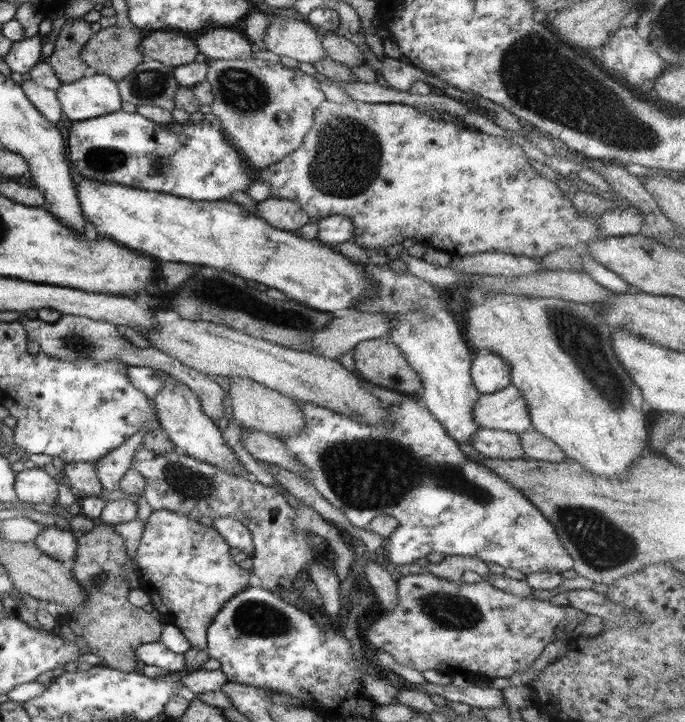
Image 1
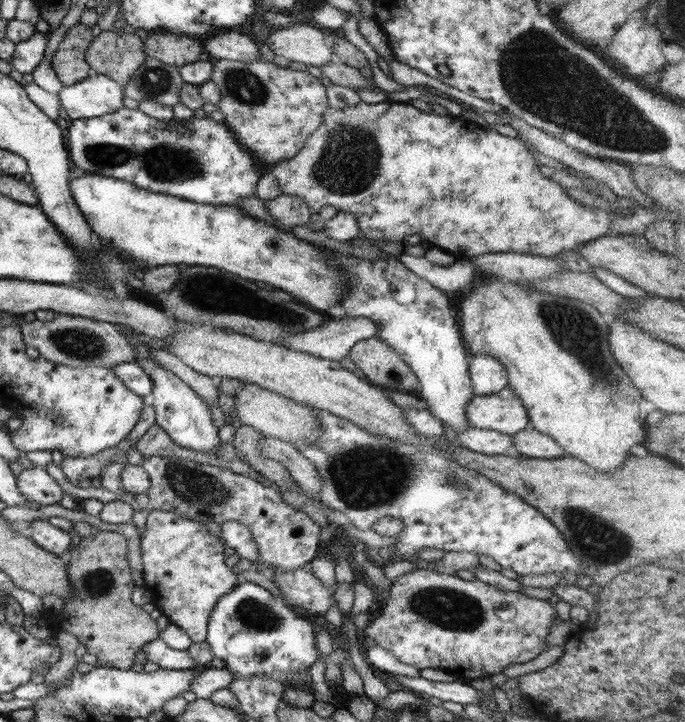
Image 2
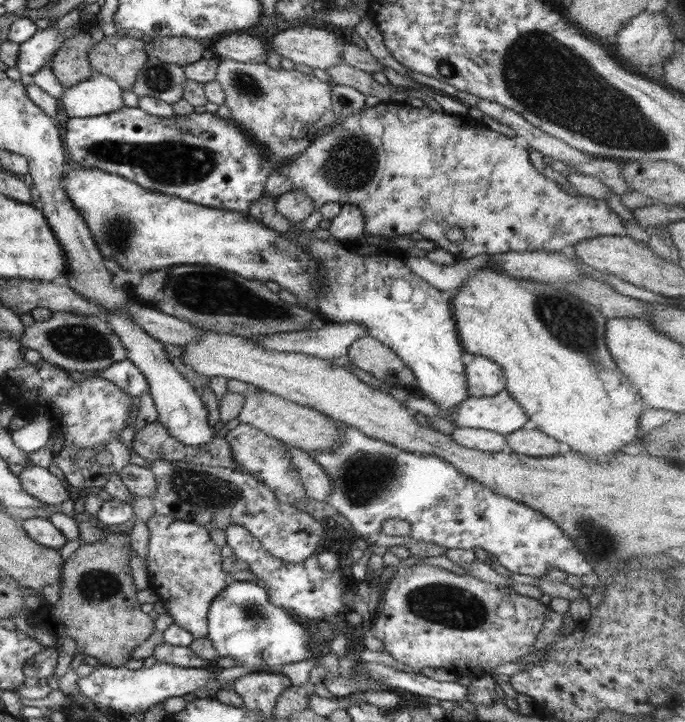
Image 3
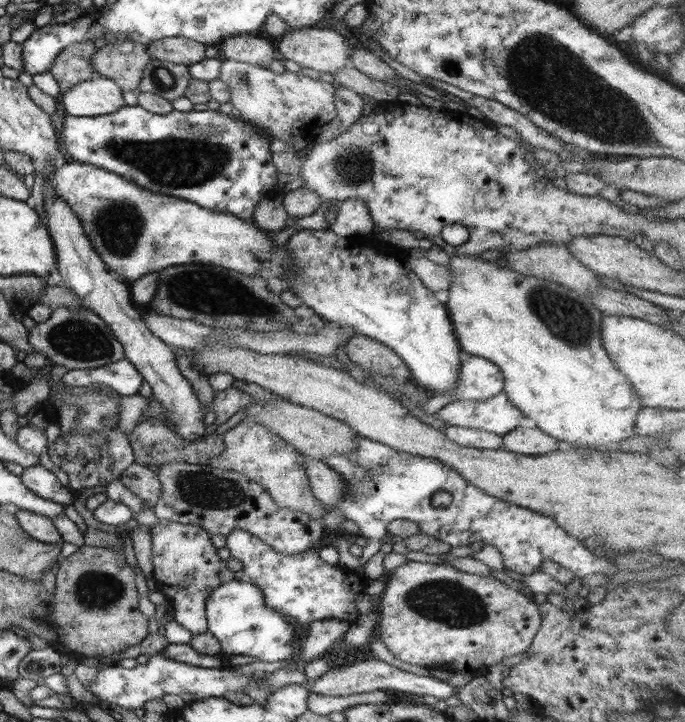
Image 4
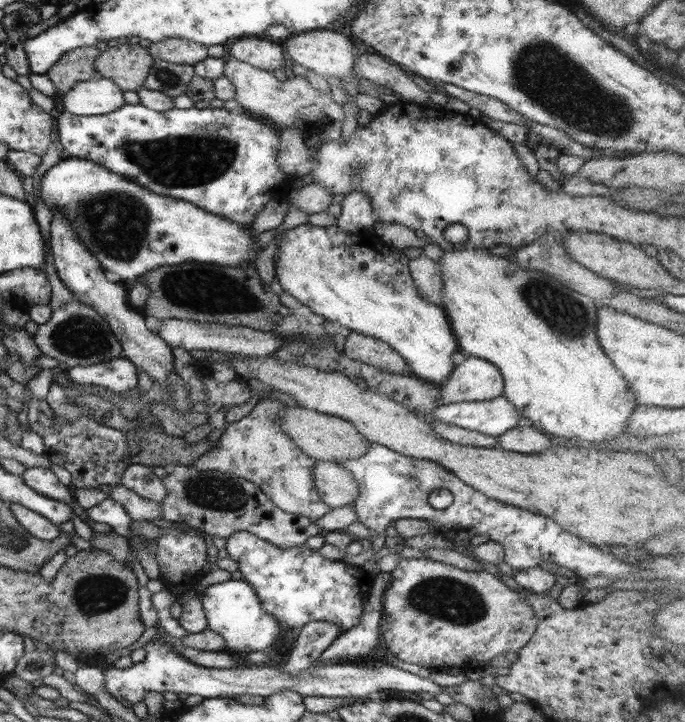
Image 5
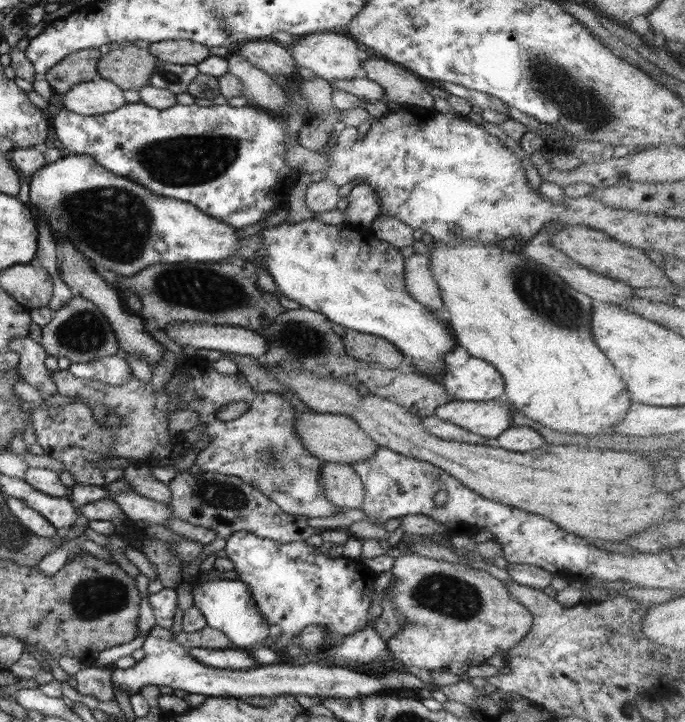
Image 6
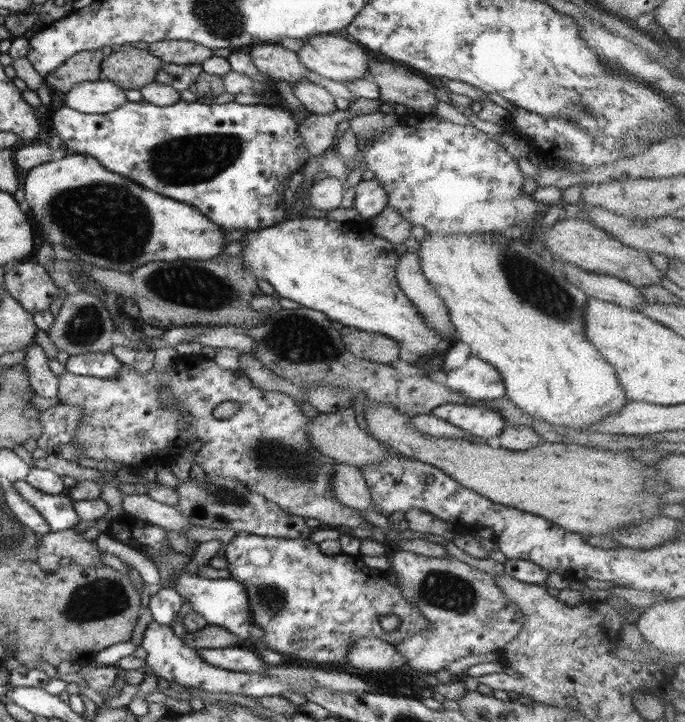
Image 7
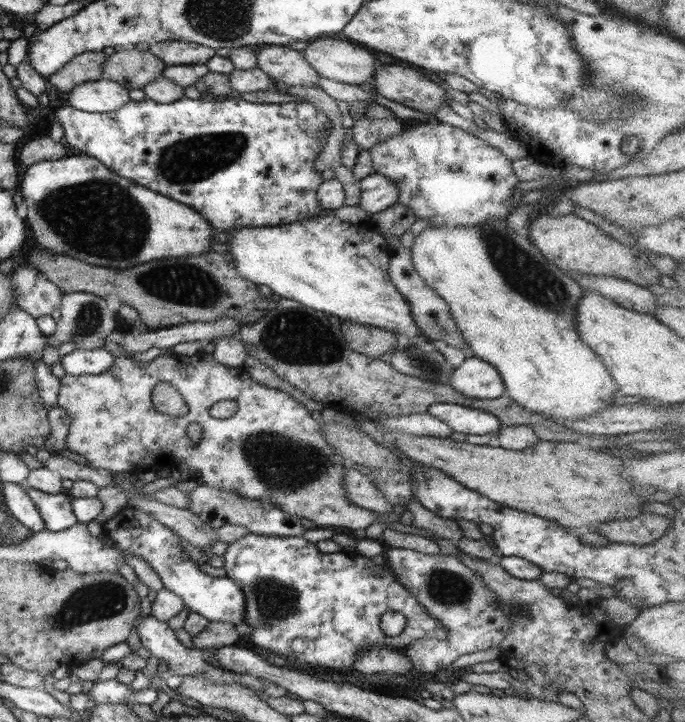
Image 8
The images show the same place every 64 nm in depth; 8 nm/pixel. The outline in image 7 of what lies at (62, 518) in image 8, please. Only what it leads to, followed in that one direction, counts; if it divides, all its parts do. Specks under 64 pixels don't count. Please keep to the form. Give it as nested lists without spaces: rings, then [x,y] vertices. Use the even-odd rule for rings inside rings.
[[[24,480],[5,482],[5,485],[14,487],[32,504],[45,518],[52,532],[74,529],[80,521],[72,505],[72,499],[67,494],[45,493]]]

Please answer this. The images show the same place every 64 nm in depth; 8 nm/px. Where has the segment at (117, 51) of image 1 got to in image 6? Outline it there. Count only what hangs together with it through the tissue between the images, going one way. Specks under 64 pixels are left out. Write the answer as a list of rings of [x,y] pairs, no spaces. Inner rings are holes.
[[[127,43],[101,55],[97,69],[100,77],[114,82],[122,90],[139,90],[149,85],[158,61],[147,48]]]

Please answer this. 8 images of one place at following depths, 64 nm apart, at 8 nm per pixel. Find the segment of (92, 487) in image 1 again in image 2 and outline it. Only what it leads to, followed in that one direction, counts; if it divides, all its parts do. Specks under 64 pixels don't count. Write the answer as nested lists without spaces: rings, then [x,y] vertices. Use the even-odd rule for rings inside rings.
[[[119,446],[116,448],[104,449],[99,453],[87,457],[71,457],[63,455],[59,467],[62,468],[68,480],[74,486],[80,487],[99,487],[101,486],[102,473],[109,462],[115,462],[115,455],[118,453]]]

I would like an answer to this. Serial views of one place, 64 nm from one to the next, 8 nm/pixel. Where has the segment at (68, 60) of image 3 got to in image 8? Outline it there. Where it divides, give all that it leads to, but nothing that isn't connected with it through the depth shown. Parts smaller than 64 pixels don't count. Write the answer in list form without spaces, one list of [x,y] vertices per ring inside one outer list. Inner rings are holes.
[[[103,51],[82,52],[69,60],[58,72],[47,76],[47,82],[61,92],[69,93],[80,84],[105,77],[105,60],[106,54]]]

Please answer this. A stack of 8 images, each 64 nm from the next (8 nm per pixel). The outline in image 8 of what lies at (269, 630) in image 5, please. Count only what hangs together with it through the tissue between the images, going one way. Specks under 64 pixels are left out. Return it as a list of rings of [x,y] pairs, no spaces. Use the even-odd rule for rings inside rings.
[[[124,507],[116,516],[102,523],[104,534],[112,539],[118,549],[142,558],[158,574],[163,587],[180,596],[192,613],[201,614],[209,621],[222,621],[238,626],[245,619],[245,596],[242,588],[231,578],[214,577],[200,569],[182,550],[181,538],[168,525],[162,524],[149,512]]]

